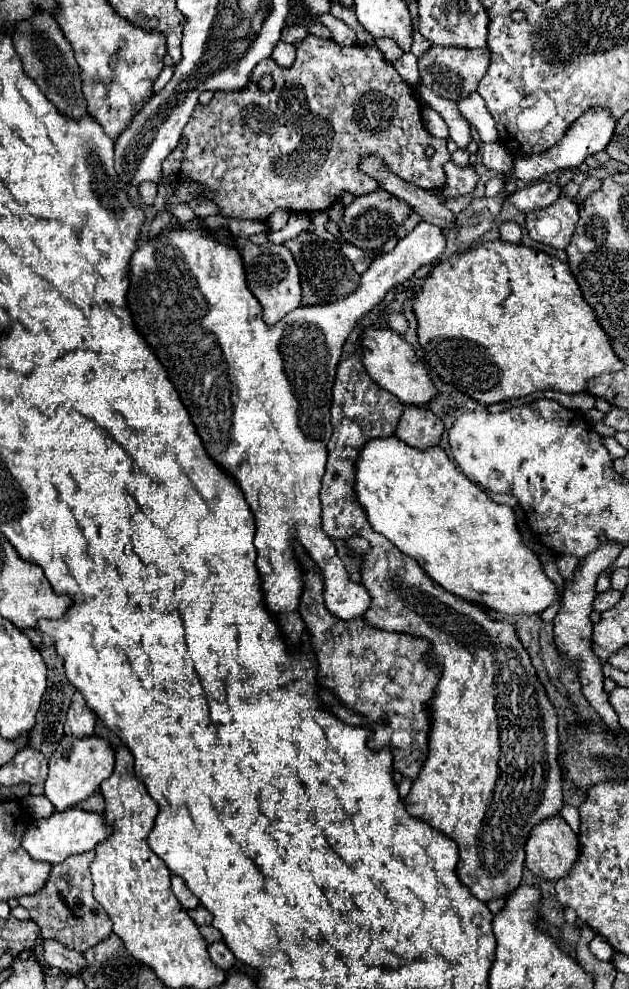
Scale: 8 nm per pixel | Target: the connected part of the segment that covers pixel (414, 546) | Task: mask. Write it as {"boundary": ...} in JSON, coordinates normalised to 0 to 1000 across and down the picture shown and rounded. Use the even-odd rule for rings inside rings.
{"boundary":[[[631,442],[590,444],[571,460],[564,498],[590,533],[638,559],[660,565],[679,583],[727,604],[803,622],[860,622],[873,612],[889,610],[889,594],[863,579],[857,561],[831,549],[816,515],[784,509],[771,494],[746,486],[723,472],[704,452],[695,450],[669,456],[641,450]]]}

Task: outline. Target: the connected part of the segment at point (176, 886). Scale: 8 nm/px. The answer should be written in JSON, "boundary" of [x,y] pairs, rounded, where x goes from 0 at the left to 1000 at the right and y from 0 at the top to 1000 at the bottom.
{"boundary":[[[272,885],[272,899],[278,903],[278,907],[288,911],[288,915],[300,921],[300,919],[310,919],[316,915],[316,909],[297,899],[297,895],[291,893],[291,889],[285,889],[281,885]]]}

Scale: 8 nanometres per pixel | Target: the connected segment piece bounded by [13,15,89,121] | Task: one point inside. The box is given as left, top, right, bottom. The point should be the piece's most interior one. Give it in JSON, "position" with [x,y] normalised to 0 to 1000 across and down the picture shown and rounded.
{"position":[75,58]}

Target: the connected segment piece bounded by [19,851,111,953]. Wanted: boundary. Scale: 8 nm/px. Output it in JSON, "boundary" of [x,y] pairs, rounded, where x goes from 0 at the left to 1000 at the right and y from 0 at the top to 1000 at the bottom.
{"boundary":[[[151,860],[107,867],[100,873],[84,877],[75,895],[62,903],[30,909],[30,913],[49,923],[49,929],[62,935],[68,949],[87,949],[107,960],[119,960],[126,964],[135,964],[176,945],[176,929],[170,929],[170,923],[148,907],[148,893],[141,883],[148,869]]]}

